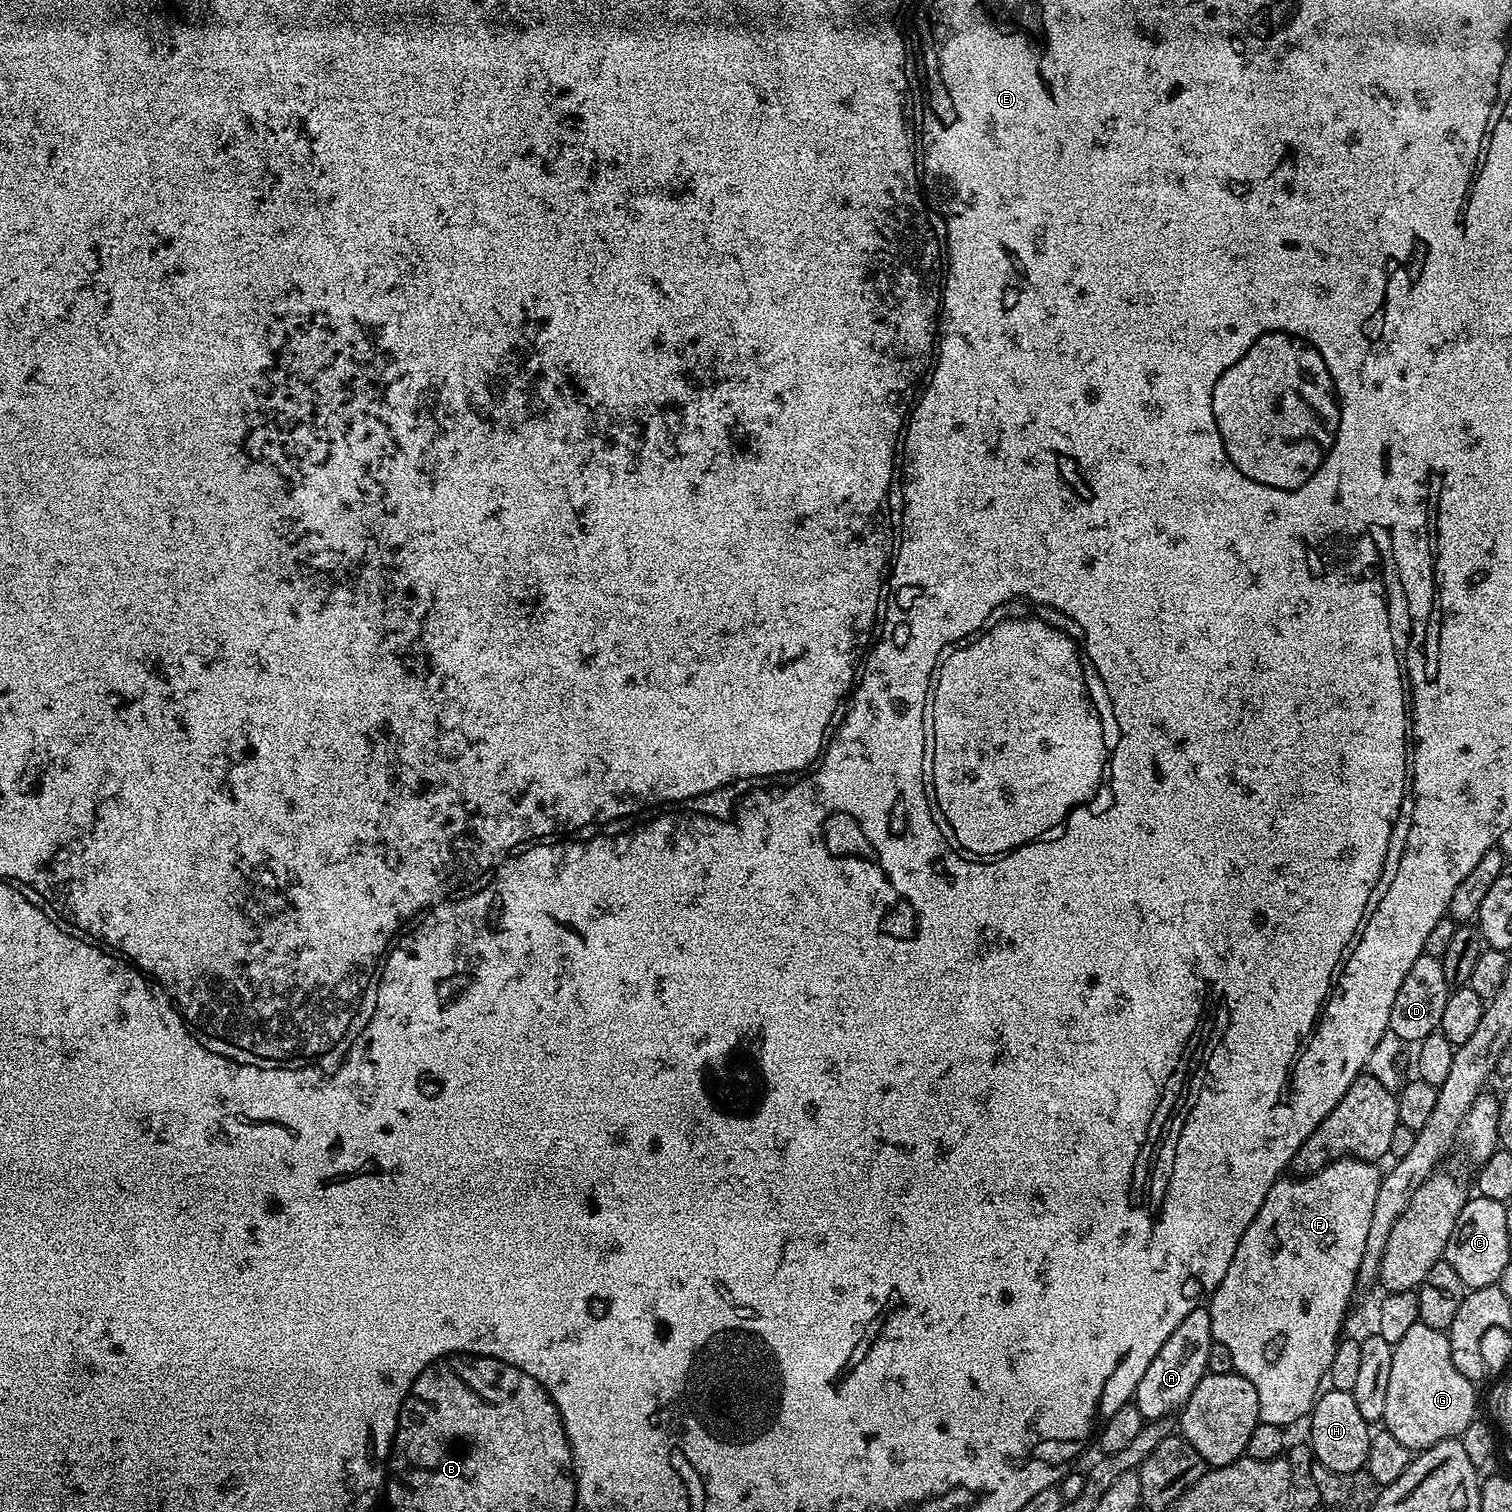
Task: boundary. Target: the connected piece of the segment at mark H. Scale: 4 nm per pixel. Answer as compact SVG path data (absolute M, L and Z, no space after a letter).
M1338 1389L1321 1391L1312 1405L1307 1424L1307 1439L1311 1443L1315 1463L1331 1472L1358 1472L1367 1465L1374 1432L1368 1429L1371 1428L1370 1421L1362 1418L1351 1392Z

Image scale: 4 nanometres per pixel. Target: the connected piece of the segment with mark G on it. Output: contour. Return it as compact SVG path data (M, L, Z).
M1415 1324L1392 1349L1394 1362L1390 1362L1390 1383L1386 1389L1386 1410L1383 1427L1402 1446L1419 1454L1425 1448L1443 1440L1459 1438L1477 1419L1477 1385L1466 1378L1466 1374L1454 1366L1450 1358L1450 1342L1447 1331Z

